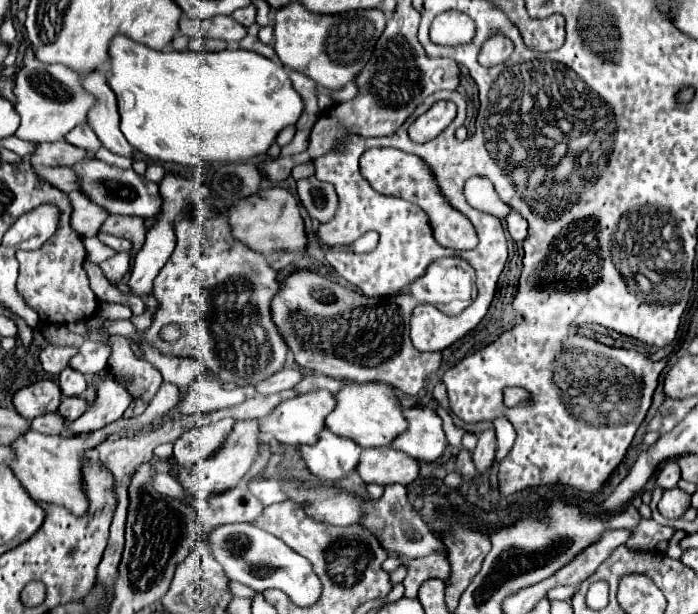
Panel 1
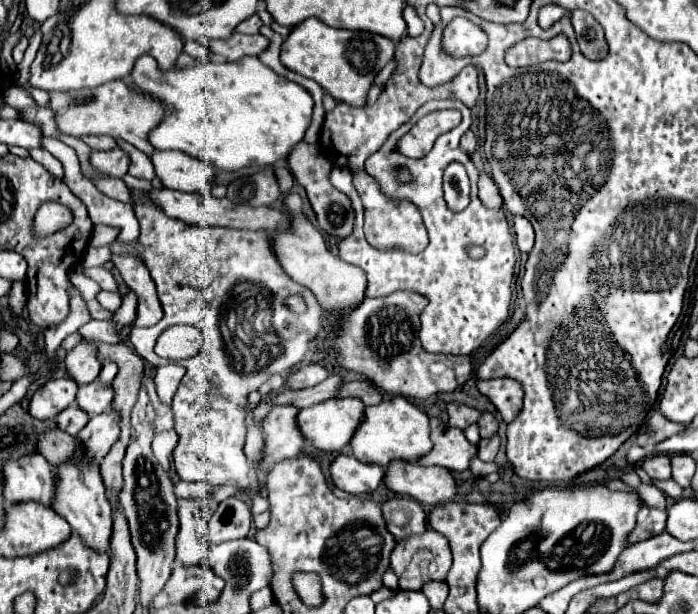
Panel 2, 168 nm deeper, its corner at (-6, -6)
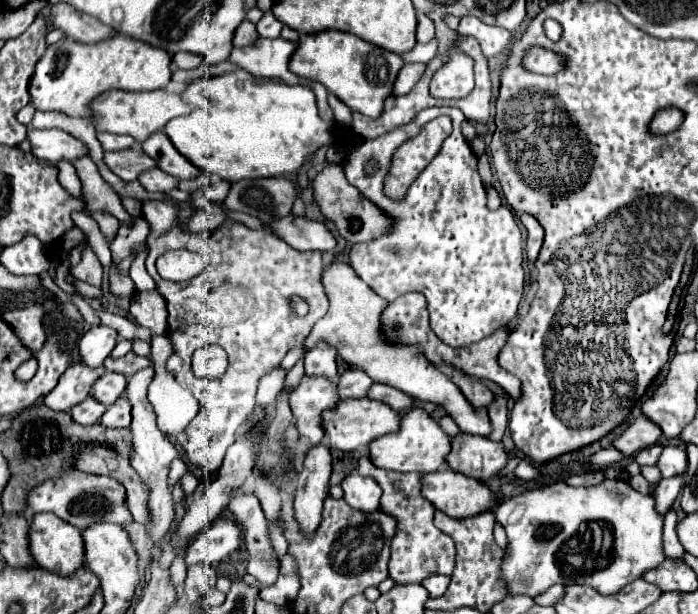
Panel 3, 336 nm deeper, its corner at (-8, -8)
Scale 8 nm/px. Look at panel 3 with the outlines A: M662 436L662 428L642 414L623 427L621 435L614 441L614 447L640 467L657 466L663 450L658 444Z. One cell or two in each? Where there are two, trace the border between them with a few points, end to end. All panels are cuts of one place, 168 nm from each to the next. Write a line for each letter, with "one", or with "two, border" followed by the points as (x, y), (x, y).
A: two, border (657, 444), (642, 448), (631, 458)

